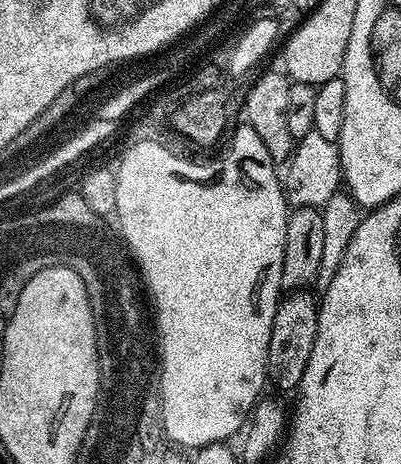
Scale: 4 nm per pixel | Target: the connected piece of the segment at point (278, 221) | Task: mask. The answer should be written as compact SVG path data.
M242 125L237 132L237 146L233 146L233 158L229 158L229 162L225 162L225 174L221 174L221 182L217 182L217 186L213 186L213 190L205 190L205 186L197 186L197 190L177 190L177 162L173 162L173 158L169 158L169 154L165 154L165 150L157 150L157 146L137 146L133 150L133 154L125 156L120 155L117 172L115 171L115 200L117 208L115 211L116 217L121 217L121 226L119 225L120 233L123 235L124 243L128 246L128 252L135 259L136 265L139 267L139 273L145 277L151 284L151 290L156 291L156 302L159 307L159 316L157 317L157 331L160 334L160 359L161 359L161 402L163 410L163 428L165 429L164 436L170 443L174 442L174 447L185 448L181 446L193 446L192 448L200 448L207 444L215 444L216 442L228 443L229 437L236 432L237 429L246 425L247 419L253 412L253 408L262 397L261 389L267 386L267 344L271 344L271 324L275 324L275 312L277 311L277 303L283 297L281 289L281 277L283 276L283 244L287 236L287 220L289 219L290 207L287 205L287 199L283 189L283 182L280 177L273 175L274 160L267 152L267 147L263 145L263 140L259 140L259 135L256 134L255 128L247 125Z

